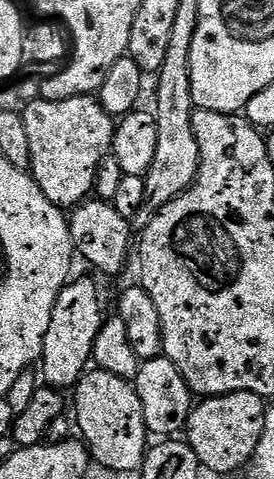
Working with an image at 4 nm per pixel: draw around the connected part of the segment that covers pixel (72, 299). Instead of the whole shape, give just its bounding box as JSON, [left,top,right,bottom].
[39,278,103,392]

